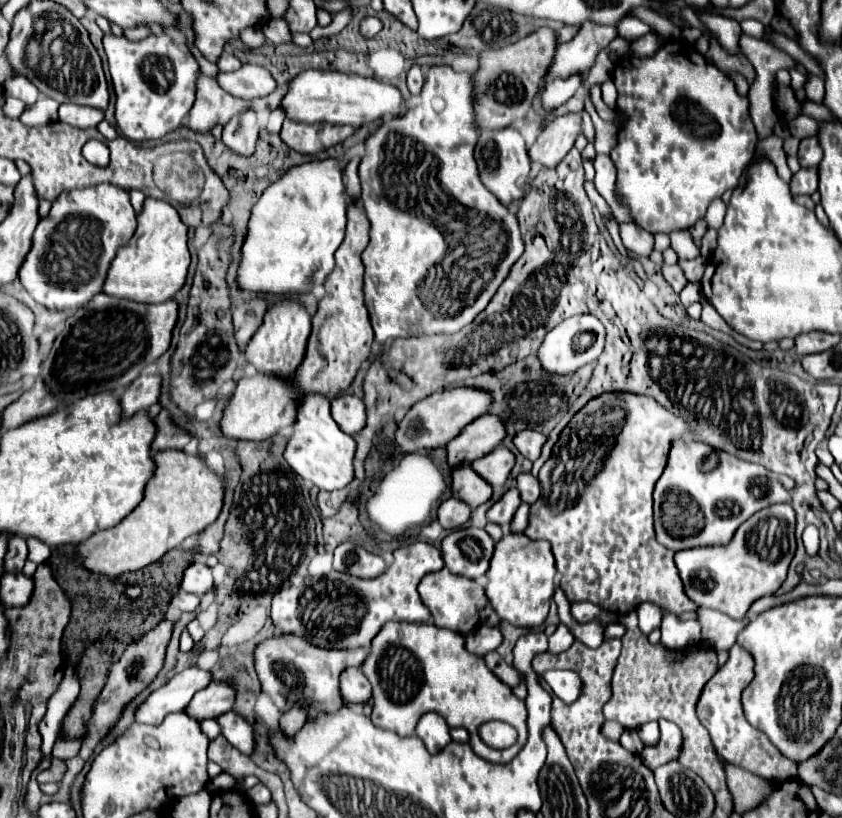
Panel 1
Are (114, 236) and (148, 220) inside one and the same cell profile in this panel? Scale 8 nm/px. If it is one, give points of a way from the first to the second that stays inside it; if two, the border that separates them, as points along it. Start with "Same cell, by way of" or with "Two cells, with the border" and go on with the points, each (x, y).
Two cells, with the border (101, 293), (112, 260), (114, 260), (120, 248), (127, 246), (127, 243), (130, 241), (130, 238), (132, 238), (134, 232), (136, 231), (137, 215)

